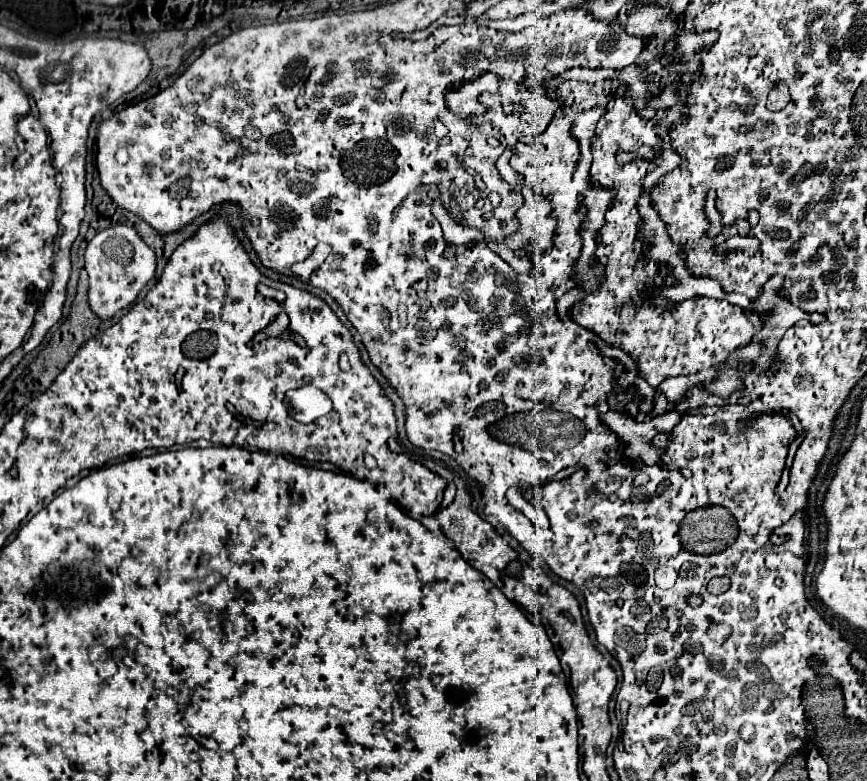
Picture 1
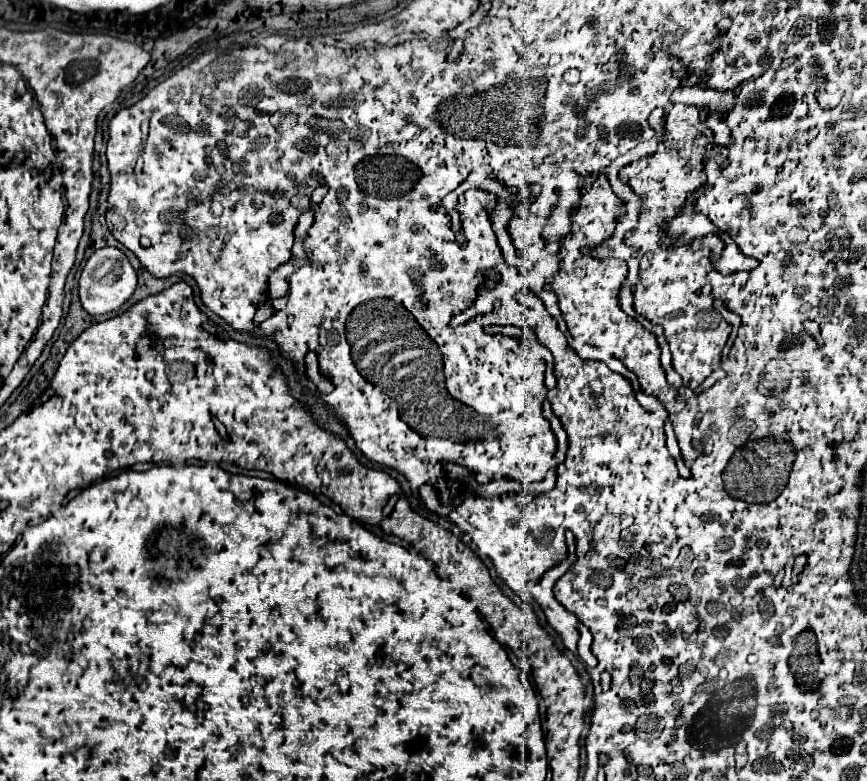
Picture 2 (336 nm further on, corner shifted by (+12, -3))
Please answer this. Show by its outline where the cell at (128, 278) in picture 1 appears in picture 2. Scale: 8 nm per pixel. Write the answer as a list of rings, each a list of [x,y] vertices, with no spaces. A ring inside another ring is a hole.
[[[102,247],[94,251],[86,261],[86,267],[78,281],[80,303],[94,317],[120,309],[132,297],[134,289],[136,289],[136,271],[132,269],[128,257],[116,247]]]

